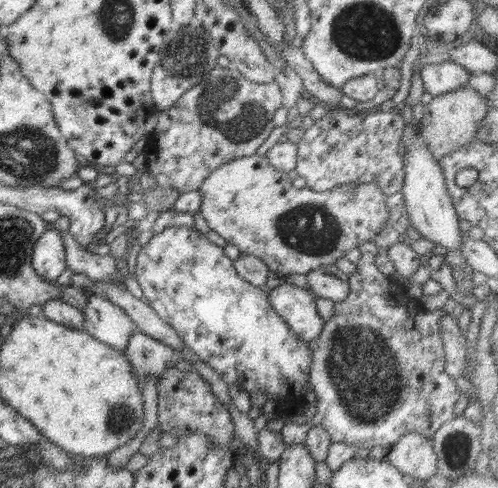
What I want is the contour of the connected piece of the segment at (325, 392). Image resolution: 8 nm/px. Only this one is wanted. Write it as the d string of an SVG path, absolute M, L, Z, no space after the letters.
M402 192L387 196L386 206L388 208L388 221L387 224L385 224L385 228L383 228L373 240L359 246L362 256L360 256L360 261L358 261L358 265L356 265L357 271L349 275L350 293L348 293L348 296L344 300L338 301L335 304L334 312L332 316L325 321L322 332L314 340L308 342L310 344L310 351L312 351L309 382L316 395L316 414L307 421L311 425L322 425L330 435L332 443L344 442L344 444L348 444L348 446L354 446L354 448L356 448L355 450L360 448L372 449L374 446L383 446L384 448L388 447L390 449L401 436L411 432L423 434L431 439L433 434L444 423L451 421L453 418L462 416L465 408L472 399L469 393L465 394L458 391L455 379L445 371L445 352L440 325L441 318L448 312L443 309L434 311L426 310L424 308L423 299L416 299L408 295L407 284L391 280L390 277L384 275L378 270L378 267L376 267L374 259L378 254L377 249L380 247L389 248L393 244L403 242L404 236L408 232L408 227L412 225L409 220Z

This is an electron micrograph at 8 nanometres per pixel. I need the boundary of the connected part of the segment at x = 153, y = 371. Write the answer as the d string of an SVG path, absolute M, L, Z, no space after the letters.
M140 332L132 333L124 352L142 390L147 376L153 376L158 383L163 379L165 370L179 359L179 354L166 347L166 344Z

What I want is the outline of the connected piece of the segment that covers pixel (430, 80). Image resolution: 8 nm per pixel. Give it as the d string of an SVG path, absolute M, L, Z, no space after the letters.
M445 60L441 64L423 63L420 74L424 88L432 97L468 86L471 76L470 72L450 60Z

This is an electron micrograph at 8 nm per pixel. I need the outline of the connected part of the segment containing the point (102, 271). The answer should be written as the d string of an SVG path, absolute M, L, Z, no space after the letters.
M68 230L62 233L62 236L67 268L74 270L76 275L84 274L93 283L99 280L125 280L118 273L117 261L111 254L101 256L91 253L86 247L81 246Z

